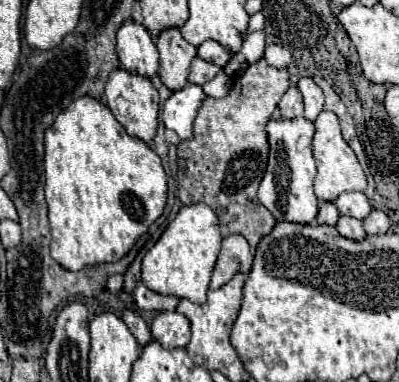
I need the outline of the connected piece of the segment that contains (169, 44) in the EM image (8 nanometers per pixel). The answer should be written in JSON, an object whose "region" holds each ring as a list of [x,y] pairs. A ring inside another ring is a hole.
{"region":[[[178,28],[162,30],[156,38],[160,52],[160,78],[170,90],[180,90],[186,84],[190,62],[196,56],[196,48],[188,44]]]}

